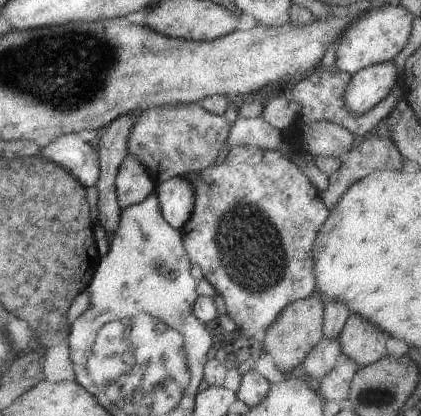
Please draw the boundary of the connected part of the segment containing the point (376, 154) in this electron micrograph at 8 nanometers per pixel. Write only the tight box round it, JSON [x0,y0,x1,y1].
[320,135,400,210]

